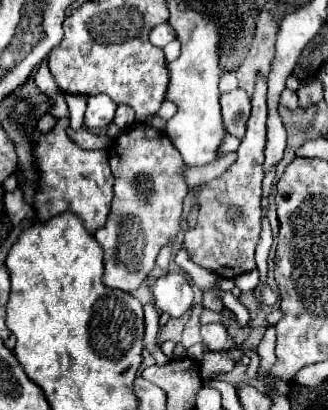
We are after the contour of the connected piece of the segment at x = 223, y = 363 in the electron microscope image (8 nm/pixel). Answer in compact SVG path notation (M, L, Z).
M205 351L201 359L201 377L213 379L215 375L223 375L233 369L233 361L225 351Z

